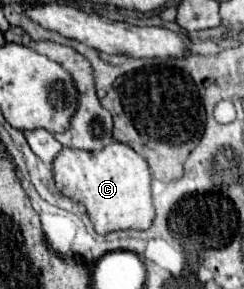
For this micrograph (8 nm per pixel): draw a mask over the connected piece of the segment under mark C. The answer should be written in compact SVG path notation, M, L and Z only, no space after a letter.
M113 141L99 153L61 149L53 161L53 179L65 197L85 205L95 231L101 235L119 229L147 229L153 223L151 171L147 161L125 143Z

